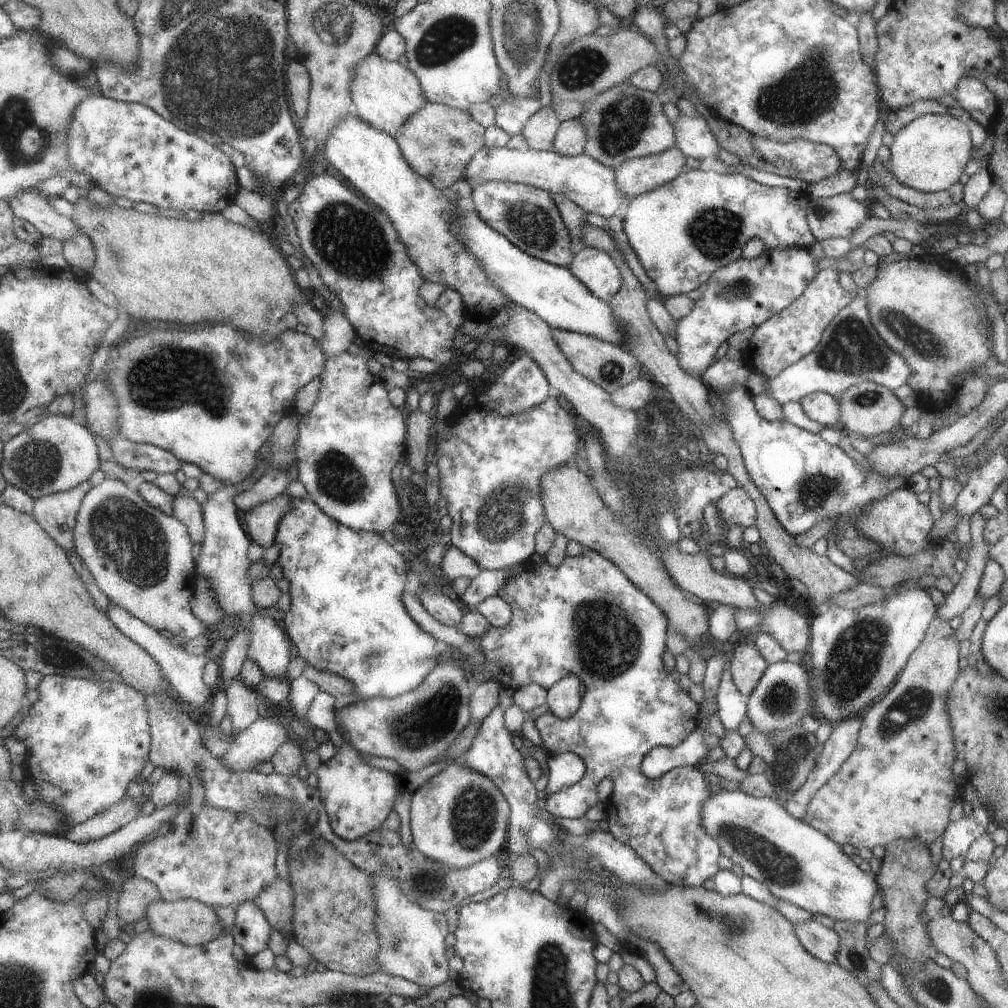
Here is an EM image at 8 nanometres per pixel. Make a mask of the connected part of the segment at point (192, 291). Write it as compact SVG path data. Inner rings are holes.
M82 193L74 205L72 219L81 232L91 237L96 248L96 263L89 274L115 296L119 310L125 310L133 318L147 322L179 322L185 326L201 322L233 324L267 338L263 342L268 343L286 330L295 329L300 322L294 311L295 305L311 302L312 294L299 286L295 271L275 241L267 239L261 232L227 221L220 213L204 213L200 220L188 220L126 209L114 202L108 209L96 209Z

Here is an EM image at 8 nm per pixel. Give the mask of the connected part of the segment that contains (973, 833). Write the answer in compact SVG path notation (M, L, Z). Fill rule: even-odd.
M971 798L971 814L959 820L950 821L940 834L942 844L940 853L946 861L953 860L968 850L969 845L985 833L990 817L978 798Z

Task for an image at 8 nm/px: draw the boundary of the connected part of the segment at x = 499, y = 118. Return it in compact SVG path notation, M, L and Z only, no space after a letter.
M506 97L496 105L496 125L510 136L521 134L527 121L541 110L541 102L527 97L523 100L512 100Z

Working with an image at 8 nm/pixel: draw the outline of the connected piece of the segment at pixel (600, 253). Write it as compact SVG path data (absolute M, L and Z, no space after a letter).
M585 246L574 254L568 267L593 294L607 302L622 290L620 266L604 250Z

